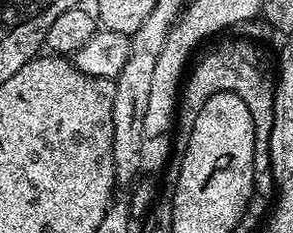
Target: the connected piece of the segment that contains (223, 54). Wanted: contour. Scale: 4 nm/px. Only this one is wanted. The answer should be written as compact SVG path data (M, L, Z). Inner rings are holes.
M227 38L227 43L218 43L198 64L189 68L188 78L180 88L176 126L173 128L174 148L170 151L170 160L166 163L167 184L173 184L180 177L180 165L184 161L184 153L188 149L190 127L196 121L196 113L212 97L221 91L236 93L244 97L244 105L248 105L248 113L252 113L254 126L254 185L259 196L275 194L273 175L270 172L269 141L274 120L274 88L276 75L272 63L262 56L263 48L257 42L248 39ZM195 66L195 67L194 67ZM194 67L194 68L193 68Z

